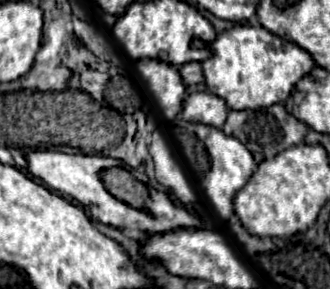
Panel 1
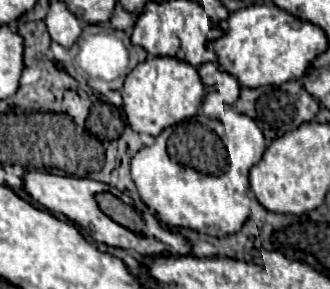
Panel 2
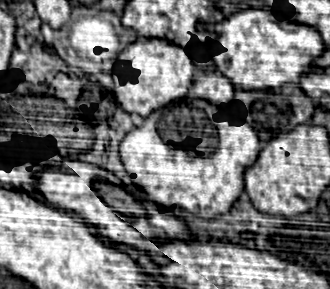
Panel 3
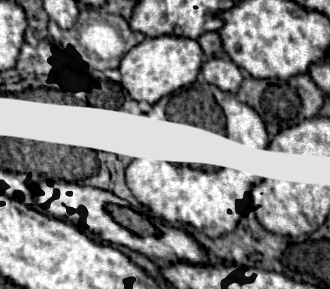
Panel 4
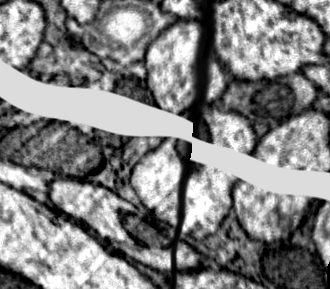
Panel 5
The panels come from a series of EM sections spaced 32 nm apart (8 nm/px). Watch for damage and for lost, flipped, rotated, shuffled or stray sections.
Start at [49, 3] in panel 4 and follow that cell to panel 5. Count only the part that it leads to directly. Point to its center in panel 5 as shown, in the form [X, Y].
[81, 0]

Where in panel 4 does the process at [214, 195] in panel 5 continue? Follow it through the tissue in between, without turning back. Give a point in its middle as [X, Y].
[212, 202]

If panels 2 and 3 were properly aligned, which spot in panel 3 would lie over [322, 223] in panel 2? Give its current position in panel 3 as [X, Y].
[316, 227]

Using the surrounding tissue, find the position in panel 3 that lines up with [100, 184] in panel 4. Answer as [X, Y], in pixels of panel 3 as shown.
[93, 159]

